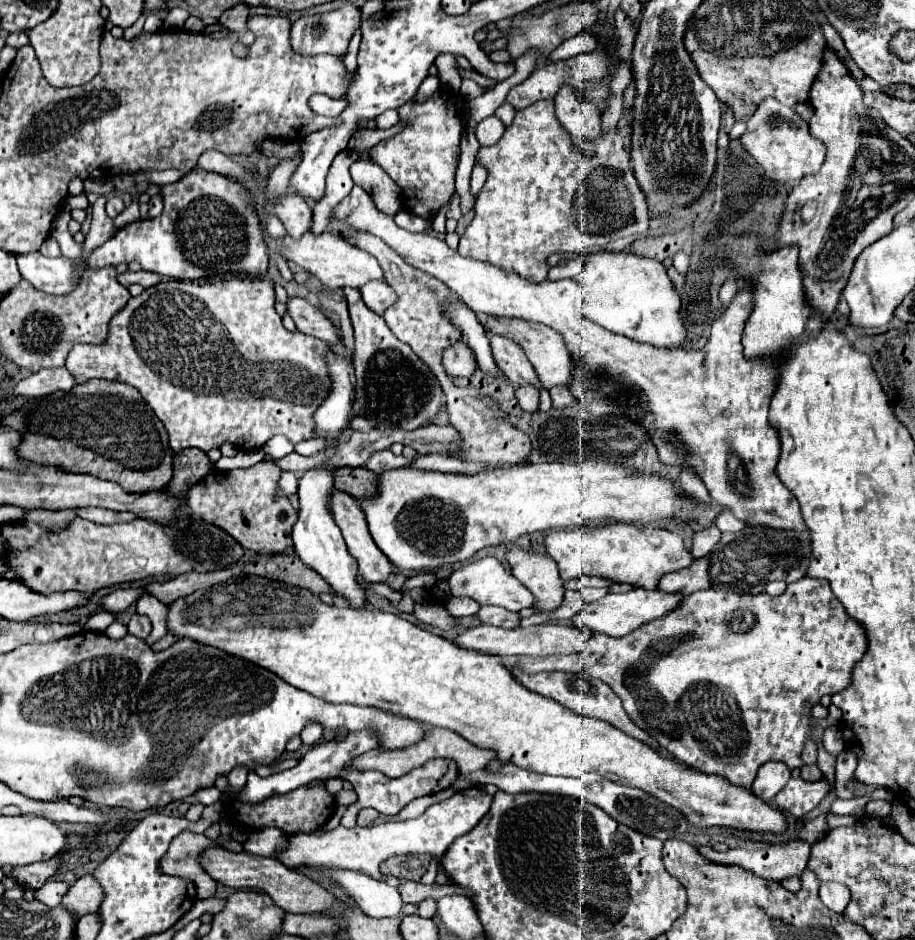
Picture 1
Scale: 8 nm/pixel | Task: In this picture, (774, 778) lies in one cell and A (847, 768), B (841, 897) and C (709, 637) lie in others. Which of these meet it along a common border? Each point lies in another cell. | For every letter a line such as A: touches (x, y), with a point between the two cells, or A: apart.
A: apart
B: apart
C: touches (766, 762)

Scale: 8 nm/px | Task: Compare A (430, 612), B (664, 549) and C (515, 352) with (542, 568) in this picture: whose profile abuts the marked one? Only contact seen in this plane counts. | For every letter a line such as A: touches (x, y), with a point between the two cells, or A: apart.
A: apart
B: touches (555, 562)
C: apart

